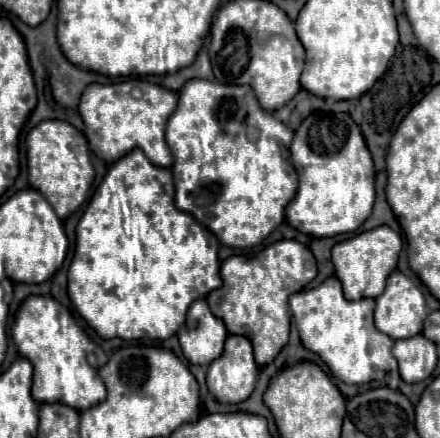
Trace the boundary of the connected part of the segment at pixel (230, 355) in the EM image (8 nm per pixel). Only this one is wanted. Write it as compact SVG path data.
M229 335L225 339L225 351L209 365L207 387L219 403L241 403L253 393L257 371L259 367L253 359L249 339Z

